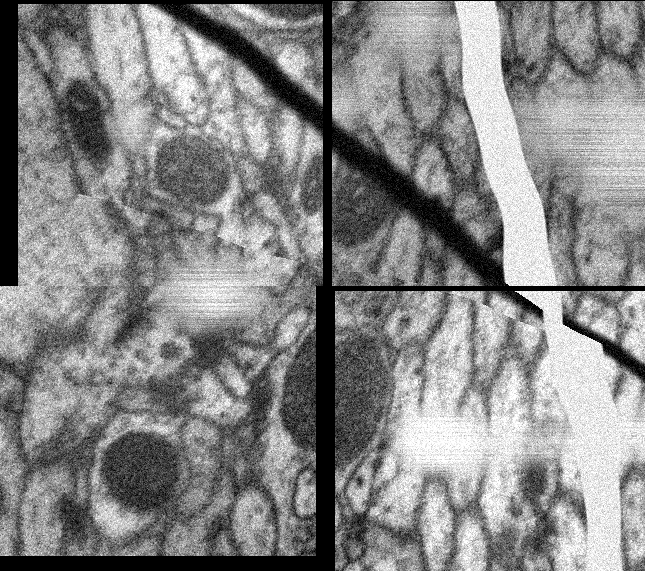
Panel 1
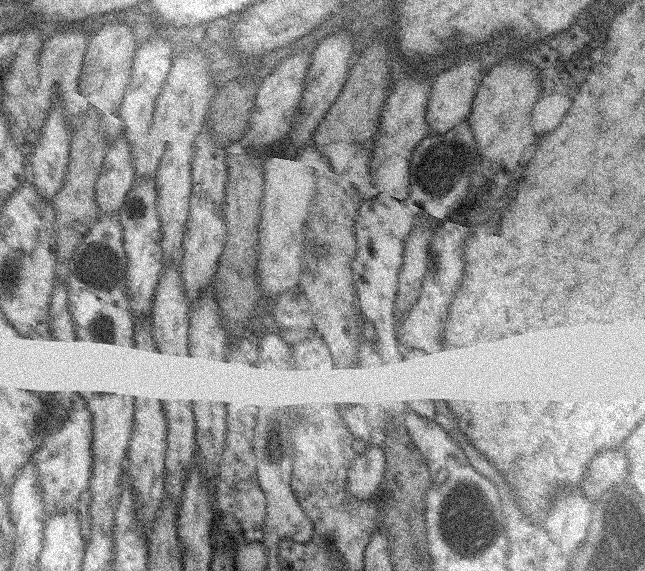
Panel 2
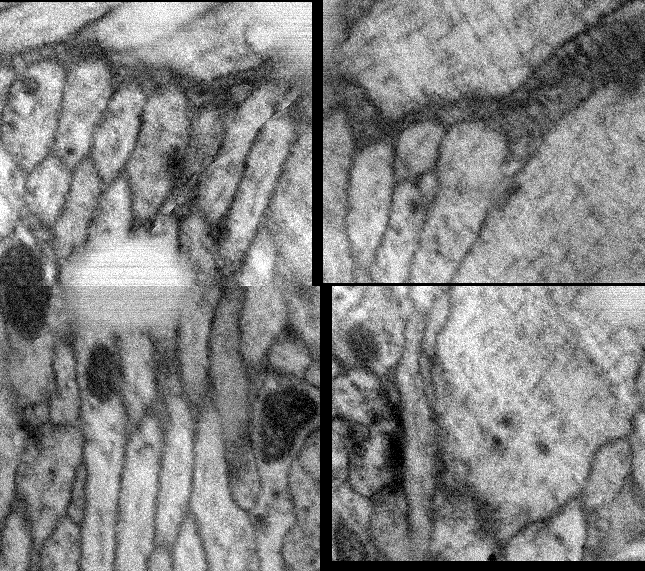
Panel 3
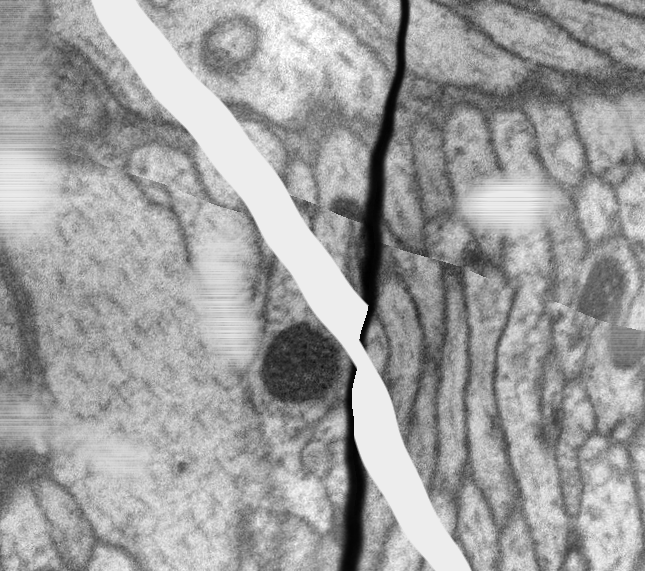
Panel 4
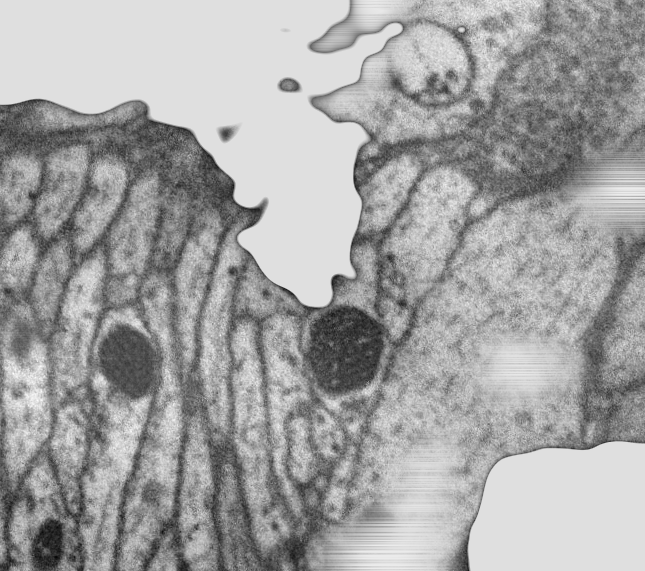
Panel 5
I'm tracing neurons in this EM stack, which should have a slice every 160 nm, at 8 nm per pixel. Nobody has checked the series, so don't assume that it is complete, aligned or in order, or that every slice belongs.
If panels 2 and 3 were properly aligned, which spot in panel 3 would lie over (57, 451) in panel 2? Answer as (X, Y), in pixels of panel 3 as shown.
(57, 435)

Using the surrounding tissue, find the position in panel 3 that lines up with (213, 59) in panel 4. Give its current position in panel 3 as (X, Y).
(437, 82)

